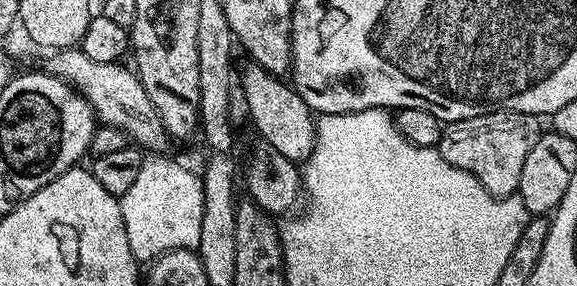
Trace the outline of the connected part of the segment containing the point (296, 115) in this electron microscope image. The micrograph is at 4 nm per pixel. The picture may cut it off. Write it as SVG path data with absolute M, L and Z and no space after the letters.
M250 62L248 64L249 68L246 69L245 72L241 75L241 87L245 93L245 101L249 105L249 115L253 118L253 123L257 126L257 131L259 134L262 135L264 142L268 144L268 146L274 147L275 150L281 155L282 153L287 153L287 158L289 159L289 153L293 153L293 151L297 151L297 147L299 145L303 145L305 143L305 139L307 141L312 141L313 143L317 142L317 132L315 130L315 115L314 112L309 110L308 105L303 101L303 97L298 95L296 90L292 86L289 86L287 83L286 85L281 83L283 82L278 76L272 75L267 69L263 69L258 63Z

